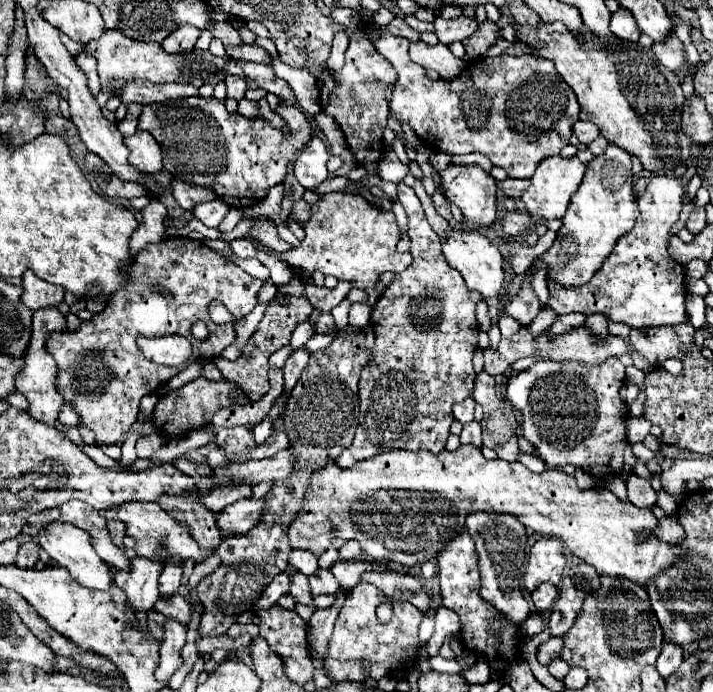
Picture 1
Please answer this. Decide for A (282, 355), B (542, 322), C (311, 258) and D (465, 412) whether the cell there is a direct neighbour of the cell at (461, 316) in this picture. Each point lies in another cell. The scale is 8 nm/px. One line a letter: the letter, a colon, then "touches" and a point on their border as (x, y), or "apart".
A: apart
B: apart
C: touches (408, 265)
D: touches (456, 403)

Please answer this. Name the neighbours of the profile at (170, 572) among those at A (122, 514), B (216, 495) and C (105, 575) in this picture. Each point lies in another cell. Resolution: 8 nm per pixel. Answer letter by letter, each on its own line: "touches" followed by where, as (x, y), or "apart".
A: touches (174, 556)
B: apart
C: apart

